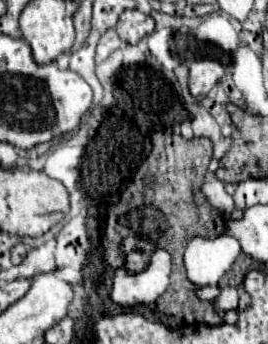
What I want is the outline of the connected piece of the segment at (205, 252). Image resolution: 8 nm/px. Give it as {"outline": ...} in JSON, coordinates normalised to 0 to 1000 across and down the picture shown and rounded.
{"outline":[[[851,680],[806,692],[716,692],[687,733],[701,808],[731,831],[799,831],[896,744],[896,709]]]}

